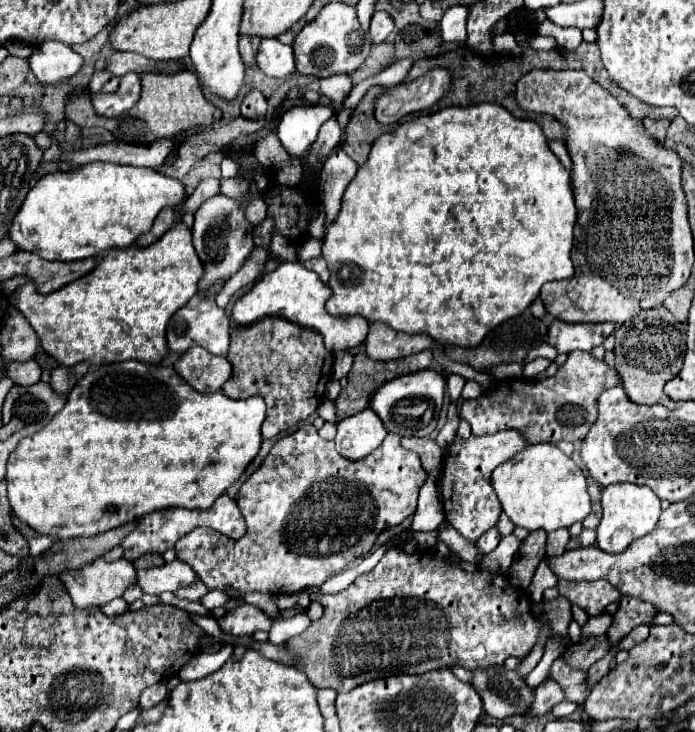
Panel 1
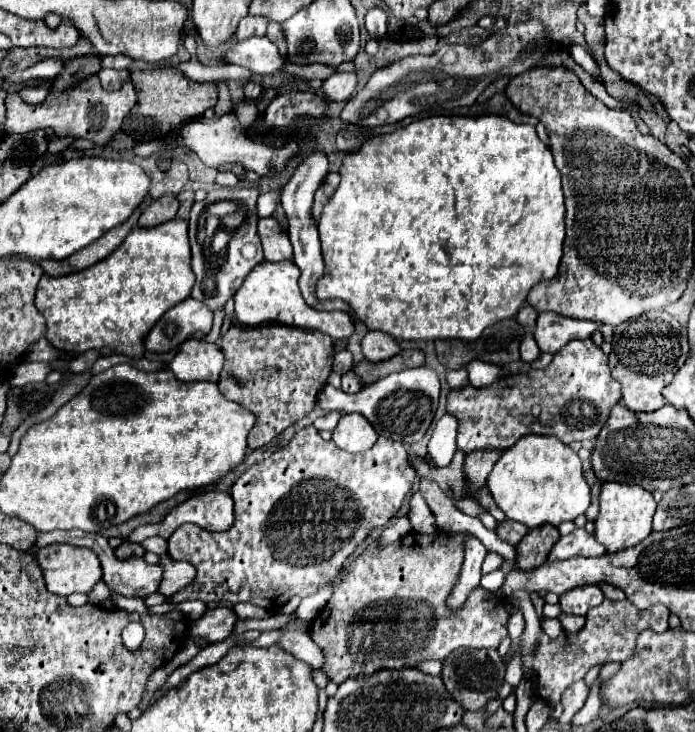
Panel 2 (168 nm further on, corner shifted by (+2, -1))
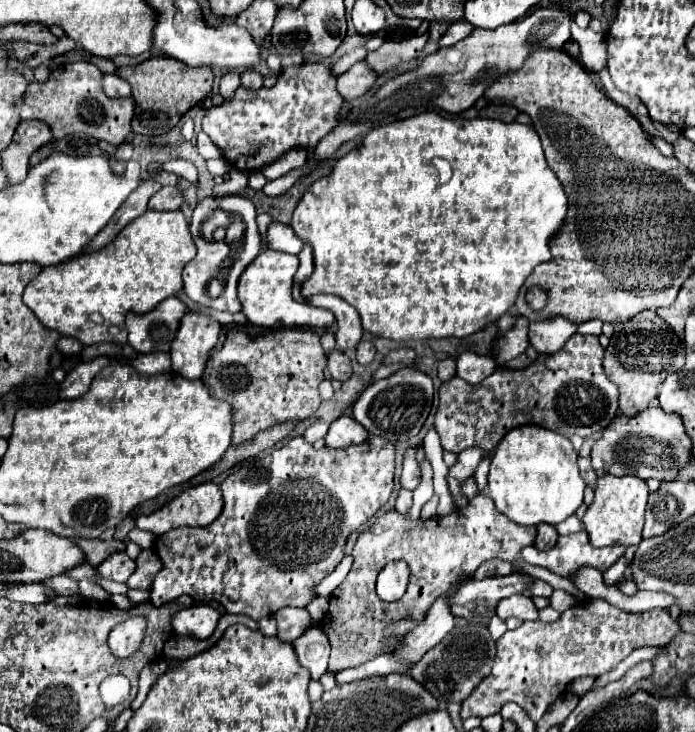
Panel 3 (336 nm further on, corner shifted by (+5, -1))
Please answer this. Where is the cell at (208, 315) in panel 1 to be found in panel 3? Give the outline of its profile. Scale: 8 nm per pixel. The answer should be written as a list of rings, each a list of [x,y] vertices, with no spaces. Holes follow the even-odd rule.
[[[177,297],[161,301],[151,313],[129,313],[127,331],[129,345],[137,353],[169,351],[171,341],[179,329],[179,321],[185,315],[187,305]]]

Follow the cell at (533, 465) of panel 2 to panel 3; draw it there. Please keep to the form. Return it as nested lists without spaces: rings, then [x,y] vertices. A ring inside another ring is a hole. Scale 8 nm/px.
[[[521,425],[517,429],[511,429],[501,439],[501,445],[493,449],[491,455],[491,469],[489,469],[489,493],[499,513],[509,517],[511,521],[519,525],[539,525],[549,523],[557,525],[565,521],[569,515],[577,511],[577,507],[583,503],[583,491],[585,481],[579,475],[577,469],[577,453],[567,437],[561,437],[561,433],[553,433],[545,427],[535,425]]]

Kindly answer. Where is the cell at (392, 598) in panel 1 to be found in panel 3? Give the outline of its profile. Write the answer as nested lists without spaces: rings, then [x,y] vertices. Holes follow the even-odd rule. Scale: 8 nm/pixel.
[[[485,491],[447,517],[423,521],[409,519],[395,509],[383,513],[367,531],[359,535],[353,547],[353,567],[347,579],[331,593],[329,613],[323,619],[323,627],[331,641],[329,669],[339,671],[345,667],[357,667],[375,659],[377,655],[391,653],[399,641],[395,637],[395,629],[401,627],[405,631],[413,621],[417,625],[427,615],[433,601],[461,581],[461,575],[473,575],[481,563],[493,558],[515,562],[521,549],[531,545],[535,537],[537,527],[517,525],[503,517]],[[391,559],[409,561],[411,579],[407,595],[403,595],[399,601],[387,603],[377,597],[375,581],[377,571],[381,571],[381,567]],[[407,617],[411,619],[399,623]]]

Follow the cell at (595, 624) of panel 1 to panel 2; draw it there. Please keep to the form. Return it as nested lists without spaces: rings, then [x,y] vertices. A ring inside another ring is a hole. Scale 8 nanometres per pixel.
[[[560,615],[560,621],[562,621],[562,627],[566,633],[578,633],[580,629],[584,629],[584,617],[580,615]]]

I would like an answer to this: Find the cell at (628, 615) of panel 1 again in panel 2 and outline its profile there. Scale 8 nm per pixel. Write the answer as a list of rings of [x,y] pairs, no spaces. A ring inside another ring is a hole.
[[[520,597],[520,611],[524,613],[524,619],[526,619],[526,631],[522,637],[524,639],[524,645],[522,645],[524,671],[530,671],[530,673],[534,673],[534,677],[538,677],[536,695],[542,697],[544,701],[548,701],[550,705],[560,701],[560,697],[568,685],[584,679],[584,675],[588,673],[590,667],[604,665],[608,661],[622,663],[622,661],[630,659],[638,635],[644,629],[664,633],[668,629],[668,615],[670,615],[666,605],[654,605],[650,609],[640,611],[628,599],[624,599],[624,601],[604,599],[602,605],[588,611],[586,627],[580,633],[576,633],[576,635],[562,633],[556,641],[550,641],[546,637],[546,633],[540,629],[538,615],[534,611],[534,605],[528,601],[528,597]],[[538,639],[540,639],[540,645],[536,647]]]

